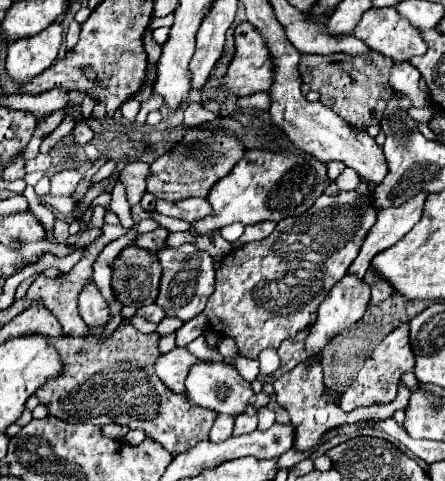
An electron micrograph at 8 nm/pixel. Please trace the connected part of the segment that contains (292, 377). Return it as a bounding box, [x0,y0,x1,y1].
[274,361,412,451]

